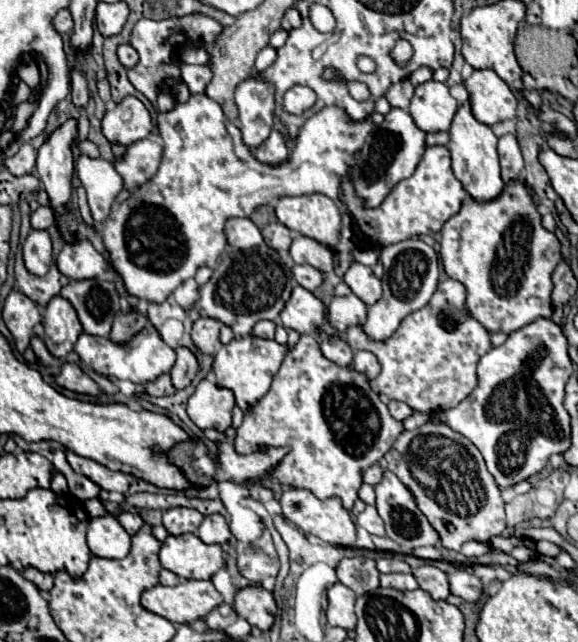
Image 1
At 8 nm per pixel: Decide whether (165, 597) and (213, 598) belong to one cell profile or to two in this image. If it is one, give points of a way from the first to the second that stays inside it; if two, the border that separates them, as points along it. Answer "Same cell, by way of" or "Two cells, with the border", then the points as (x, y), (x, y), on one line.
Same cell, by way of (190, 602)

